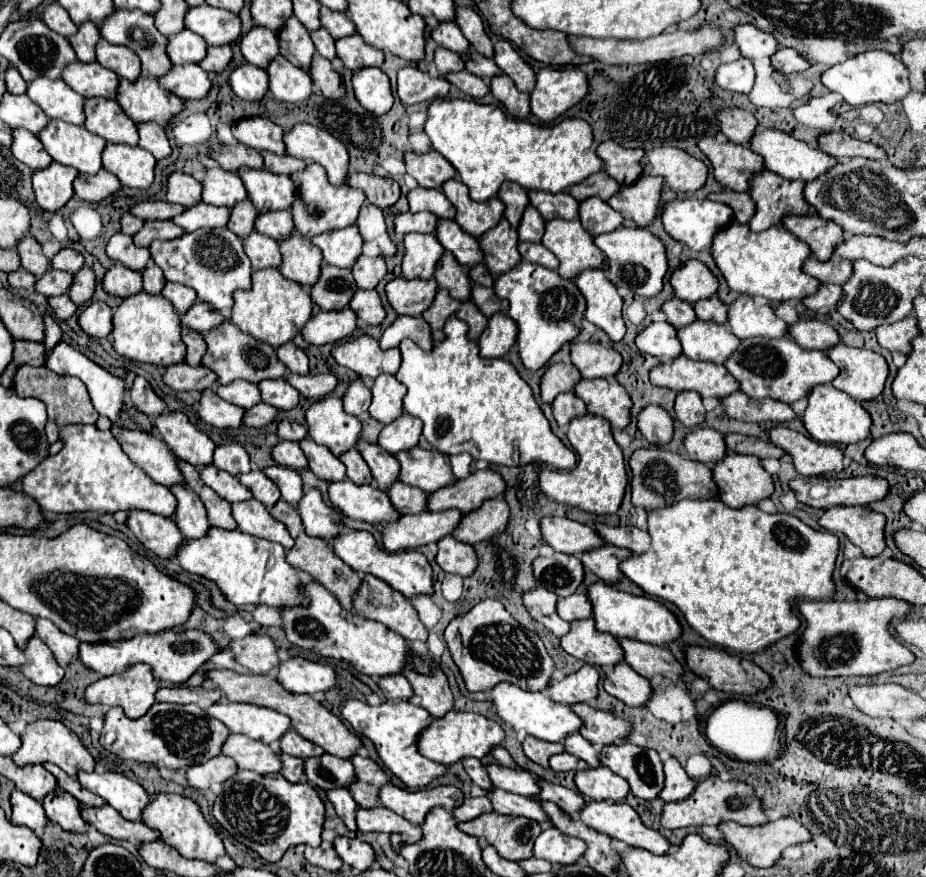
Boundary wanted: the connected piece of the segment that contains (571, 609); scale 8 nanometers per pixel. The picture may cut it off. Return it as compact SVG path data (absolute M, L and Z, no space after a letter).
M571 594L567 598L557 600L557 614L565 620L565 622L573 622L573 620L583 620L583 618L591 618L591 604L589 598L585 594Z

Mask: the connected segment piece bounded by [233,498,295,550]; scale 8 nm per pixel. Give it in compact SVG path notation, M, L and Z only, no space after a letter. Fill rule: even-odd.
M249 500L245 504L233 504L233 516L237 520L237 526L241 532L251 534L255 538L279 542L285 546L285 550L293 548L293 538L289 536L285 524L275 520L267 508L259 500Z

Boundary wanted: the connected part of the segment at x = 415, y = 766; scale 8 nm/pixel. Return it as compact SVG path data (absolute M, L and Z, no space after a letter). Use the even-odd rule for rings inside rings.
M347 700L341 706L341 714L357 734L367 736L377 746L379 758L387 770L401 778L409 788L425 788L431 780L447 774L447 766L421 756L417 750L419 734L433 722L431 714L423 706L413 706L413 702L383 702L381 706L369 706L359 700Z

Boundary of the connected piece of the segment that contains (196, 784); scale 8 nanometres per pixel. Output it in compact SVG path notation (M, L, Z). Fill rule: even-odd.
M217 756L211 758L205 764L197 764L187 768L189 784L197 790L207 790L213 782L225 782L237 774L237 762L229 756Z

